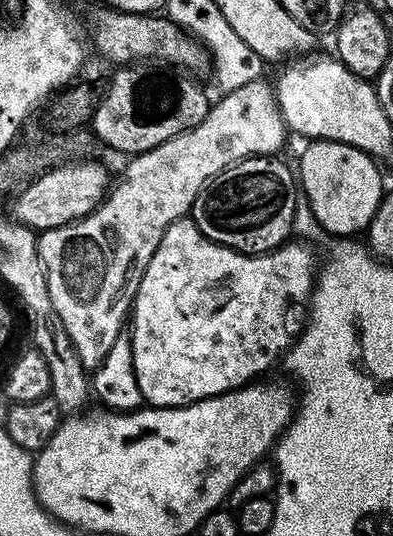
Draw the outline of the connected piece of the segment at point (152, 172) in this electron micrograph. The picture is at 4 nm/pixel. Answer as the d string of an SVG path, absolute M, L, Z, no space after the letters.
M265 80L244 84L235 91L222 93L217 102L209 107L203 124L195 124L187 132L159 144L142 154L132 155L121 174L121 179L112 183L111 189L96 210L85 218L68 222L66 226L40 231L37 250L41 254L41 263L45 266L47 292L51 292L53 310L59 312L59 320L63 320L63 328L75 344L75 352L79 352L79 360L86 371L92 372L111 352L111 344L122 337L121 325L126 325L131 314L133 298L141 283L147 264L151 264L151 256L155 248L159 248L159 240L163 240L163 232L175 220L186 217L195 204L195 196L219 172L228 166L241 162L245 158L273 156L285 142L287 127L277 96L272 85Z

